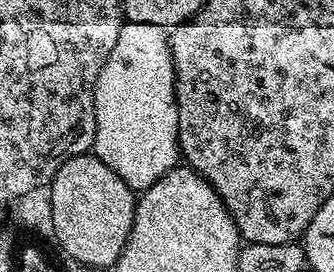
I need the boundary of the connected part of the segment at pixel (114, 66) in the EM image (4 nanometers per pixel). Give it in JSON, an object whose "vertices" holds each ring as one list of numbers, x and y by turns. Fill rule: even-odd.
{"vertices":[[123,22,120,37,116,37,116,45,112,45,112,53,108,57,108,61,104,61,104,69,100,69,100,77,96,81,96,89,94,90,94,108,96,109,96,137,94,138,92,154,100,161,104,161,104,165,108,165,108,169,112,169,112,173,116,173,116,177,120,177,120,181,124,181,124,185,128,185,131,191,135,193,147,191,152,185,156,185,156,181,160,181,160,177,164,177,164,173,179,166,178,106,174,96,174,62,172,61,172,49,170,48,167,28,160,25]]}

